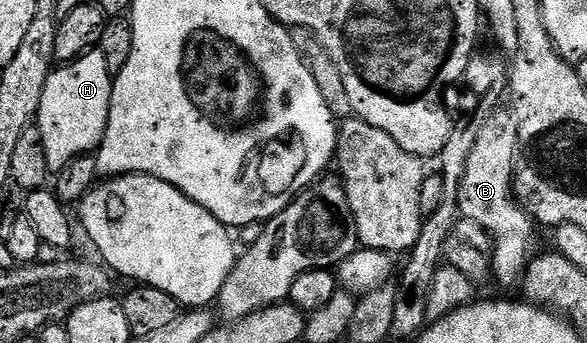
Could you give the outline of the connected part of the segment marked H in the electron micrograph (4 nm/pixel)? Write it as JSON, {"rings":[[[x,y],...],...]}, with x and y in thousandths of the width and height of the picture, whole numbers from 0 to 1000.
{"rings":[[[167,140],[129,169],[124,181],[97,190],[72,257],[72,292],[58,347],[68,379],[83,499],[112,490],[128,461],[170,434],[187,350],[187,292],[194,222],[181,198],[181,163]]]}

